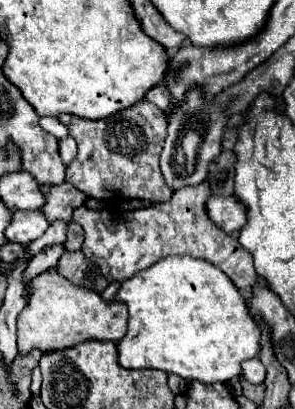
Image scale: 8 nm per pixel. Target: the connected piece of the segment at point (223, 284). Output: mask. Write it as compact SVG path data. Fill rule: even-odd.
M175 255L165 257L153 267L137 273L135 277L121 283L115 295L117 301L125 301L129 309L129 329L127 335L117 343L119 363L127 369L161 369L165 373L175 373L187 381L195 379L201 383L227 383L229 379L241 375L241 363L259 355L261 329L249 313L247 299L235 289L233 281L221 273L209 261Z

